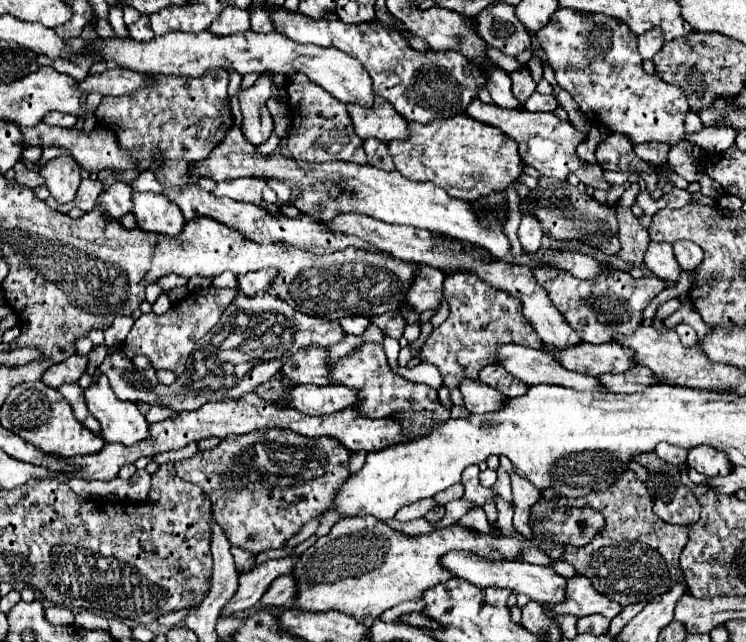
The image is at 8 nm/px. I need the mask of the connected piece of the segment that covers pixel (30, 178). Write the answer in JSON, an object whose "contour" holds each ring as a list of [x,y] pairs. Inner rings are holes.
{"contour":[[[18,162],[18,164],[14,166],[14,178],[16,178],[20,184],[30,186],[30,188],[36,188],[36,186],[44,184],[42,176],[40,176],[38,172],[34,172],[34,170],[28,170],[22,162]]]}

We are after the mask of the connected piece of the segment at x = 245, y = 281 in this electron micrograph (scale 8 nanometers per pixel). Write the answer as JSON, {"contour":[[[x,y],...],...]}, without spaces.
{"contour":[[[268,268],[268,270],[258,270],[258,272],[248,272],[246,276],[240,276],[238,282],[240,282],[240,290],[246,294],[246,296],[254,296],[256,292],[260,290],[268,290],[270,286],[270,280],[276,276],[276,270],[274,268]]]}

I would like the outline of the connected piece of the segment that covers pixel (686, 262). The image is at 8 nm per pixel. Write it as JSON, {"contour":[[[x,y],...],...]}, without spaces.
{"contour":[[[686,240],[674,242],[674,254],[676,254],[676,260],[680,262],[682,270],[698,268],[698,264],[702,264],[702,258],[704,258],[702,248],[698,248],[694,242],[686,242]]]}

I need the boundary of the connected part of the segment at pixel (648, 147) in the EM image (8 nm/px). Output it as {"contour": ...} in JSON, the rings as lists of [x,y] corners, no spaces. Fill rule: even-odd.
{"contour":[[[636,144],[634,146],[636,156],[644,156],[648,162],[652,162],[656,166],[666,164],[668,150],[670,150],[668,144]]]}

